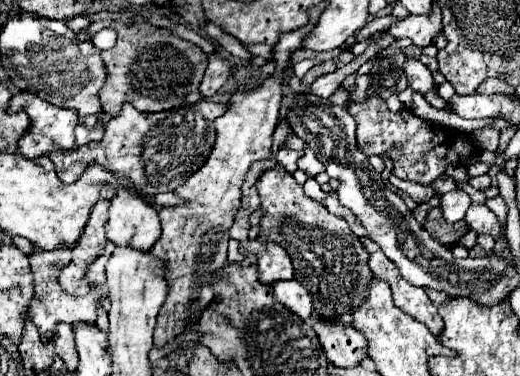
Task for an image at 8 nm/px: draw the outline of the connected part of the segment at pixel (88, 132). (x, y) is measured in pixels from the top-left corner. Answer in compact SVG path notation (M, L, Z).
M99 120L94 129L86 129L86 127L76 127L76 147L88 145L92 141L100 141L104 135L102 121Z

